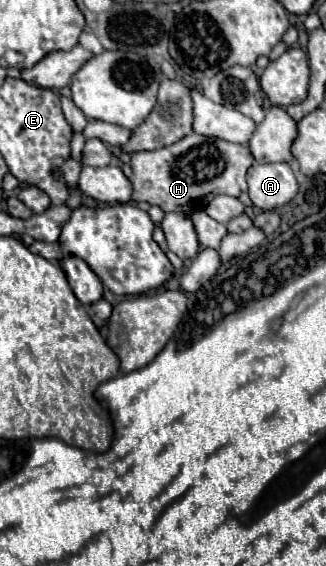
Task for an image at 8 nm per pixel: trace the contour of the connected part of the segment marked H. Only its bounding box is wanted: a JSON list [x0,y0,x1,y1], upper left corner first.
[131,134,253,212]

